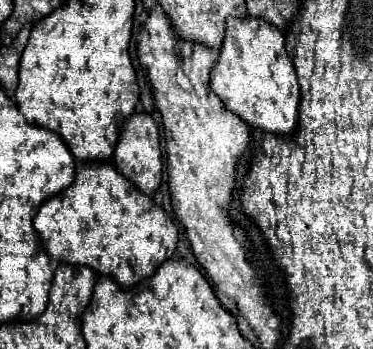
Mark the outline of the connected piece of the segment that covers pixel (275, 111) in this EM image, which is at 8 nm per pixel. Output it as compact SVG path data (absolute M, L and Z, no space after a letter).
M226 19L220 57L210 71L210 89L224 99L226 109L236 113L250 127L288 135L298 125L296 111L300 103L300 85L296 81L296 71L288 59L282 31L264 19Z

